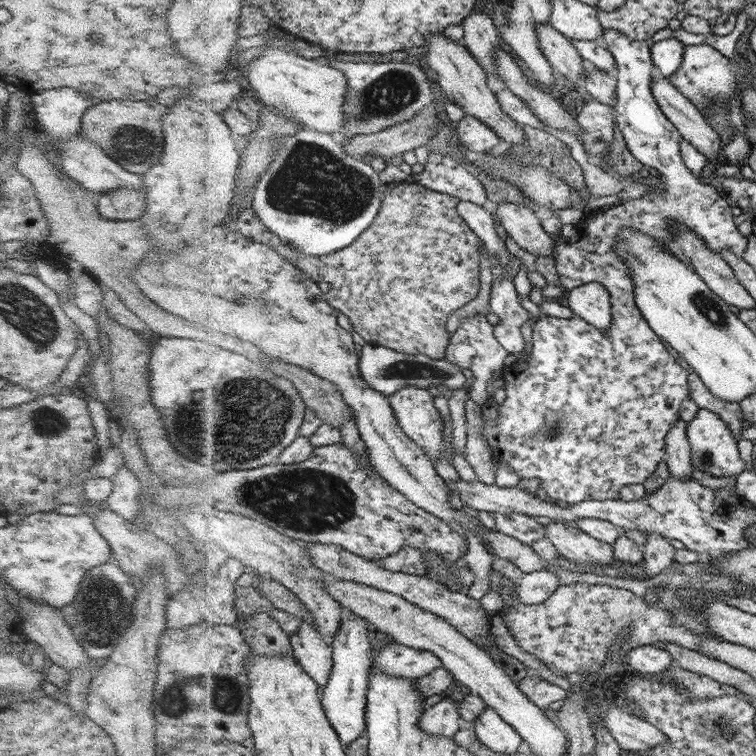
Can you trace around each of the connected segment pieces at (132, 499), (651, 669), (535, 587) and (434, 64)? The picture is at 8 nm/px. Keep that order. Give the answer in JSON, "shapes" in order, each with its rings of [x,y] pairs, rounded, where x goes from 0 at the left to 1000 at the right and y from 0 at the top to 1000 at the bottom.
{"shapes":[[[[163,615],[147,636],[148,655],[140,660],[143,673],[167,688],[179,690],[185,675],[185,635]]],[[[849,853],[832,860],[828,877],[844,889],[869,894],[890,881],[892,876],[882,860],[876,860],[868,853]]],[[[730,755],[694,758],[684,774],[684,787],[690,799],[717,799],[739,776],[741,766]]],[[[587,44],[571,45],[566,49],[565,62],[565,82],[574,93],[579,112],[597,135],[608,140],[616,152],[635,157],[635,161],[651,169],[653,177],[663,185],[684,192],[694,188],[698,181],[693,176],[692,167],[683,164],[664,146],[657,127],[643,112],[642,93],[628,77],[624,77],[623,69],[616,66],[610,56],[599,54],[599,50]]]]}

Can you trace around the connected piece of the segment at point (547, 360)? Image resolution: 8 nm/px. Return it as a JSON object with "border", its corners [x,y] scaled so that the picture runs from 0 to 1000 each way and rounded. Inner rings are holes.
{"border":[[[799,38],[795,57],[800,60],[802,65],[808,69],[810,75],[813,79],[815,90],[817,91],[817,111],[815,112],[813,130],[812,130],[812,153],[813,164],[820,168],[820,173],[825,179],[825,184],[829,188],[829,193],[839,206],[851,218],[865,221],[870,225],[872,234],[866,237],[865,243],[861,245],[857,255],[847,258],[845,263],[840,266],[820,267],[813,274],[796,282],[776,283],[767,295],[762,298],[765,311],[758,313],[747,313],[742,311],[734,320],[734,352],[738,360],[741,373],[750,381],[757,382],[767,377],[775,377],[779,373],[790,373],[799,377],[808,392],[808,410],[810,423],[808,430],[802,437],[791,437],[783,429],[778,429],[774,423],[770,423],[767,418],[758,418],[753,422],[743,422],[738,419],[722,419],[717,418],[712,422],[704,433],[704,463],[701,470],[696,471],[692,476],[673,478],[669,487],[667,487],[664,503],[668,505],[669,526],[667,532],[659,536],[659,552],[656,560],[651,563],[644,557],[640,558],[638,570],[635,571],[638,579],[646,585],[648,595],[655,598],[656,604],[652,606],[652,614],[664,610],[664,612],[672,615],[672,618],[680,619],[688,634],[705,634],[712,632],[714,635],[714,649],[717,655],[734,665],[742,665],[743,668],[766,668],[767,664],[778,663],[799,663],[799,661],[816,661],[820,660],[820,649],[825,643],[831,640],[851,640],[852,635],[868,622],[868,616],[876,611],[878,606],[878,579],[882,579],[882,573],[892,566],[897,558],[897,542],[899,542],[899,534],[902,534],[902,526],[910,524],[910,493],[911,489],[905,489],[902,481],[894,481],[894,476],[884,468],[881,458],[876,455],[873,443],[869,443],[866,438],[860,437],[856,422],[849,421],[851,414],[845,410],[844,402],[840,399],[840,377],[836,373],[836,358],[831,356],[831,351],[825,348],[819,336],[813,332],[813,323],[819,316],[819,310],[823,303],[836,300],[837,303],[852,306],[854,310],[862,311],[864,316],[872,320],[885,335],[894,337],[897,341],[902,339],[899,328],[893,320],[893,315],[888,313],[888,296],[902,295],[911,303],[915,303],[925,313],[929,313],[934,323],[946,333],[952,336],[958,328],[966,328],[974,339],[983,341],[984,329],[988,328],[989,313],[984,312],[978,304],[974,304],[974,296],[971,296],[971,288],[966,286],[966,272],[960,270],[958,262],[952,262],[947,257],[947,249],[942,249],[942,245],[935,245],[933,239],[925,237],[911,222],[907,222],[905,213],[901,208],[899,175],[878,155],[878,149],[873,146],[870,136],[864,130],[861,120],[861,111],[864,107],[862,93],[865,93],[865,85],[862,83],[860,61],[854,54],[836,53],[831,50],[831,46],[817,42],[817,40]]]}

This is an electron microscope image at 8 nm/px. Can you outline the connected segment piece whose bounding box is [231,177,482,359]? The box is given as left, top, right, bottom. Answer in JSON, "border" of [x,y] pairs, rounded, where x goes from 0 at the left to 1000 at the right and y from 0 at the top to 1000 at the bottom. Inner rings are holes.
{"border":[[[530,234],[530,238],[524,242],[524,247],[516,254],[511,255],[507,267],[505,278],[501,287],[496,291],[496,296],[481,308],[474,319],[459,329],[450,331],[439,336],[430,336],[429,339],[415,339],[414,336],[405,336],[389,328],[385,323],[376,320],[364,307],[354,302],[353,296],[344,288],[341,279],[332,269],[324,270],[315,278],[313,286],[307,292],[307,299],[312,304],[323,308],[327,312],[336,313],[339,319],[358,323],[365,331],[374,336],[381,344],[398,353],[402,358],[411,362],[411,368],[421,373],[434,373],[438,378],[433,386],[433,398],[448,411],[459,417],[468,431],[468,435],[484,450],[487,456],[509,458],[526,466],[536,466],[537,468],[565,468],[571,474],[587,475],[595,458],[595,439],[593,439],[593,423],[599,413],[607,407],[616,405],[616,399],[622,399],[630,394],[632,381],[636,377],[635,362],[635,325],[638,325],[638,316],[634,311],[627,310],[627,306],[616,296],[616,292],[606,283],[604,270],[608,267],[607,262],[597,257],[587,257],[586,254],[574,251],[566,245],[560,245],[556,241],[549,241],[544,237]]]}

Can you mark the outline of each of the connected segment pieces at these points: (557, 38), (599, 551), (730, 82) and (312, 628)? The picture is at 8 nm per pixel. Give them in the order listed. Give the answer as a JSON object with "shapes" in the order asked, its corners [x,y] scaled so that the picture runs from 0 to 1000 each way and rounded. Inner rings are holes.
{"shapes":[[[[728,30],[709,34],[709,44],[720,75],[730,89],[758,108],[774,103],[775,90],[771,74],[762,67],[762,61],[755,52],[741,45],[741,41],[734,40]]],[[[721,690],[722,710],[747,739],[767,745],[779,753],[783,747],[800,747],[812,738],[811,722],[767,702],[755,692]]],[[[933,56],[930,58],[921,58],[921,61],[910,61],[909,70],[905,71],[905,79],[899,93],[894,97],[882,101],[884,106],[907,128],[914,131],[930,153],[935,157],[935,148],[944,139],[955,139],[959,143],[960,151],[964,151],[966,134],[968,131],[968,123],[971,119],[976,122],[978,128],[981,134],[981,126],[979,126],[979,106],[987,106],[989,114],[995,115],[993,97],[991,93],[995,91],[995,86],[976,69],[972,69],[970,79],[964,79],[960,74],[956,74],[947,63],[937,61]]],[[[406,820],[399,821],[397,833],[385,843],[392,869],[429,915],[443,882],[440,853],[431,849],[430,841],[415,824]]]]}

